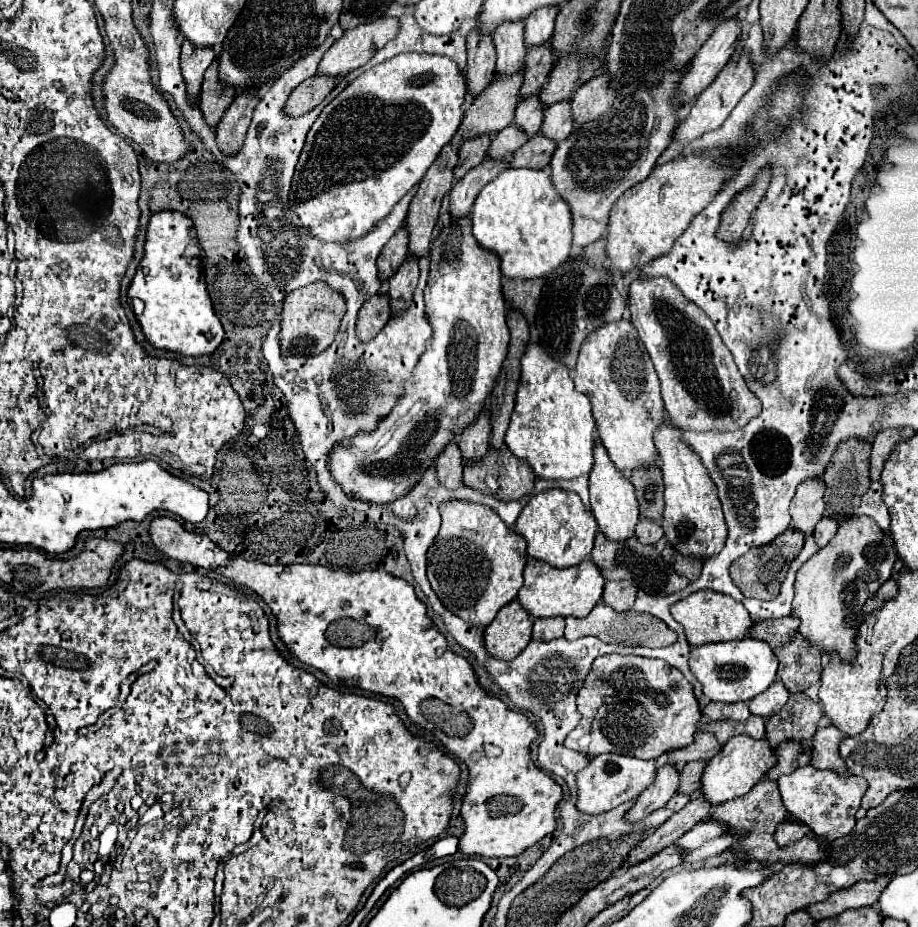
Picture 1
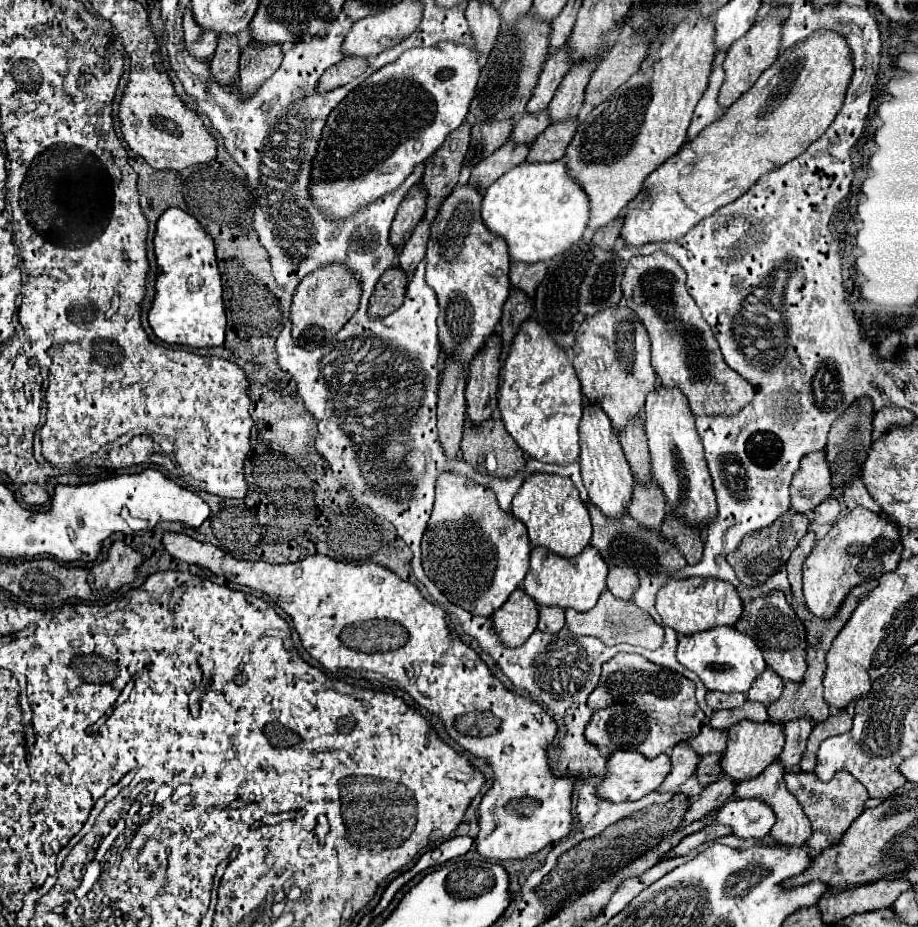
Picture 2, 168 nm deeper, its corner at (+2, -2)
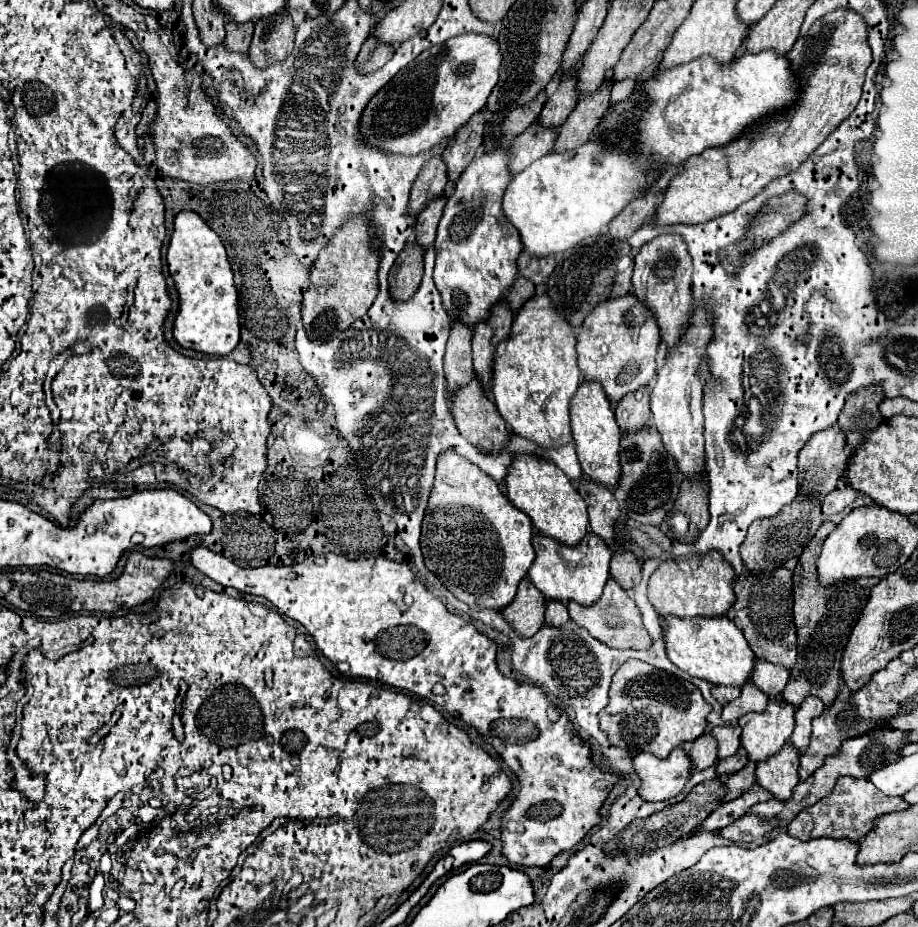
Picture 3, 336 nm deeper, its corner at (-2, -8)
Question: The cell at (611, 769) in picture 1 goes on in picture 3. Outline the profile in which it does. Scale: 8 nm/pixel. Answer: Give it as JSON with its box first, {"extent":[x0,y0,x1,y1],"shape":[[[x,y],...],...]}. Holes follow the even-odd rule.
{"extent":[634,747,692,801],"shape":[[[676,747],[666,759],[658,759],[652,753],[640,753],[634,757],[634,769],[642,779],[640,795],[646,801],[666,801],[676,797],[692,775],[692,761],[682,747]]]}

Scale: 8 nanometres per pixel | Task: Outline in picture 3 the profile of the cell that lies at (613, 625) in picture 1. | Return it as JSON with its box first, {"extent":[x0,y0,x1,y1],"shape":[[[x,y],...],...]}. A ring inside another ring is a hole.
{"extent":[568,577,652,649],"shape":[[[612,577],[608,579],[600,599],[592,607],[584,607],[580,603],[568,603],[568,613],[574,619],[574,623],[588,629],[588,633],[594,639],[598,639],[614,649],[648,649],[652,645],[652,639],[648,637],[648,633],[642,625],[640,613],[636,609],[638,607],[634,603],[632,595],[626,589],[622,589]]]}

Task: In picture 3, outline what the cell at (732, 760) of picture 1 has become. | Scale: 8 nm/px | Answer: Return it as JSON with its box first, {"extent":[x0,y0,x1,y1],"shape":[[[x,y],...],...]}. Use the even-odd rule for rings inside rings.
{"extent":[738,699,794,763],"shape":[[[770,699],[768,707],[762,713],[748,713],[738,719],[738,725],[742,727],[742,747],[748,751],[748,759],[754,763],[760,763],[782,749],[782,745],[790,739],[794,731],[794,707],[786,703],[784,699]]]}

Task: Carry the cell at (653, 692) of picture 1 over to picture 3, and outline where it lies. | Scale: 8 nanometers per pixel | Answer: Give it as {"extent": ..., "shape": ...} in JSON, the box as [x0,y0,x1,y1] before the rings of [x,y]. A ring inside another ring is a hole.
{"extent":[600,659,712,759],"shape":[[[628,659],[614,675],[612,679],[612,687],[610,687],[610,703],[600,711],[600,727],[602,731],[608,733],[610,743],[616,747],[622,747],[626,751],[630,751],[632,755],[638,755],[642,751],[650,751],[654,755],[658,755],[660,759],[668,757],[670,751],[686,741],[694,741],[698,739],[706,727],[708,727],[708,713],[712,711],[712,705],[704,701],[702,693],[698,687],[694,687],[690,681],[684,681],[676,675],[670,675],[662,669],[656,669],[644,661],[636,661],[636,659]]]}

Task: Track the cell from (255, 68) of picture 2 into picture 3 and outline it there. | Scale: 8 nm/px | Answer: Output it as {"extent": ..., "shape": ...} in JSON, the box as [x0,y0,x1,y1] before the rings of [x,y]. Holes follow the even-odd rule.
{"extent":[250,11,294,67],"shape":[[[278,11],[268,19],[260,19],[254,29],[250,59],[256,67],[266,67],[280,59],[286,59],[294,47],[294,21],[288,11]]]}

